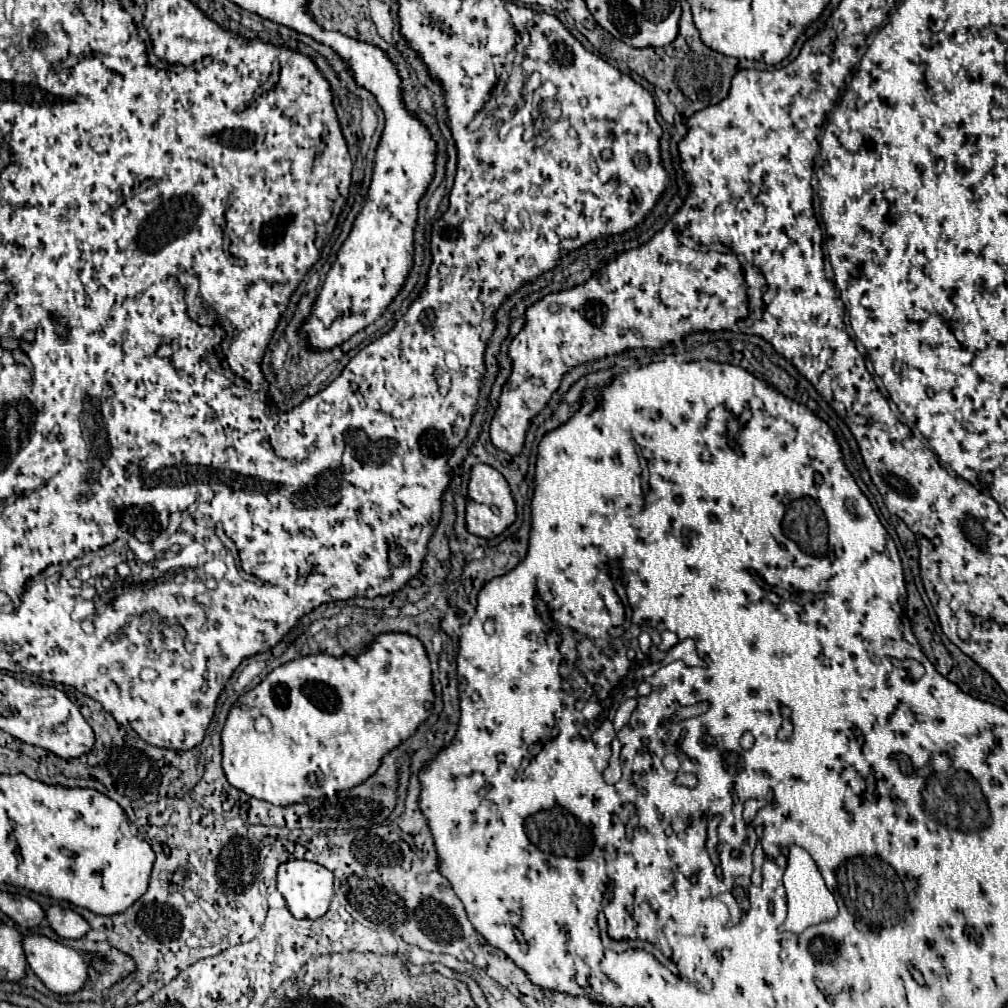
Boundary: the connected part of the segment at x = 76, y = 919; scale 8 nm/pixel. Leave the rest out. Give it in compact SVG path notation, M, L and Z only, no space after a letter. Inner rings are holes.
M51 906L47 910L47 920L51 928L61 936L61 938L83 938L91 926L89 922L77 914L71 908L61 908L61 906Z

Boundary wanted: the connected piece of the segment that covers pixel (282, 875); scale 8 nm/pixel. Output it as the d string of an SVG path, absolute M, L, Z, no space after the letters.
M291 860L279 866L277 872L277 890L287 900L287 906L295 918L315 920L329 910L333 898L333 874L317 862L307 860Z

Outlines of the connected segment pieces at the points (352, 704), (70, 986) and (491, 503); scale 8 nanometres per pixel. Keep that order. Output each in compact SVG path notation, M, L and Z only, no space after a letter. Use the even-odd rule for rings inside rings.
M399 632L397 634L381 634L381 638L377 638L377 642L373 642L373 646L369 646L369 650L365 654L361 654L361 658L353 658L353 660L351 658L333 658L327 654L313 654L313 656L303 656L303 658L291 660L291 662L275 668L255 690L245 694L237 704L239 710L229 712L227 722L223 726L223 770L225 770L225 776L233 788L245 792L247 796L265 800L275 806L289 806L289 804L307 802L307 800L321 798L321 796L330 800L330 797L337 796L341 790L349 790L353 786L359 786L369 776L373 776L377 772L377 768L381 766L383 756L387 752L391 752L393 748L397 748L403 740L413 736L415 730L419 728L419 724L429 718L433 702L435 702L435 694L433 694L433 684L431 684L431 662L427 658L427 652L425 652L423 644L419 642L419 638L409 636L409 634L399 634ZM259 716L265 716L271 722L271 730L265 734L255 730L255 718L259 718Z
M25 936L23 938L27 964L41 978L41 982L55 994L75 994L79 992L89 978L89 964L93 962L91 952L81 952L69 948L57 940L49 940L45 936Z
M487 464L473 466L469 480L469 500L467 500L467 530L475 536L489 540L503 534L515 522L515 518L517 518L515 500L511 496L511 488L505 476Z

